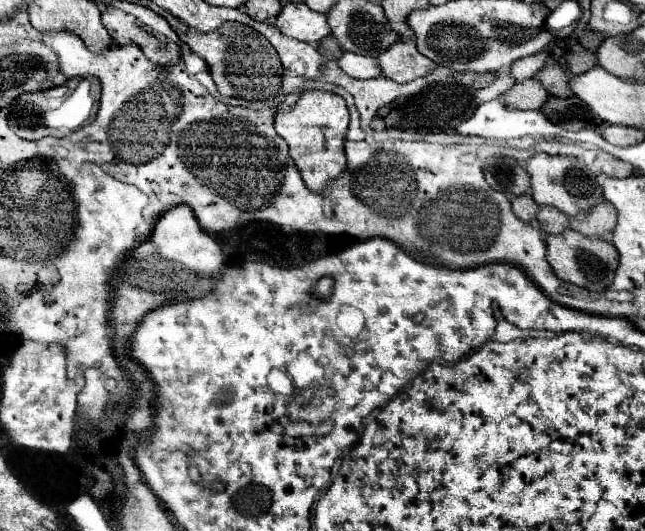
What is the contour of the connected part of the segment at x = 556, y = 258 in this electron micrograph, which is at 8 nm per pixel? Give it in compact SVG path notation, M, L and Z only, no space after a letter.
M567 228L563 234L547 236L547 260L559 280L581 286L591 292L603 292L611 286L619 266L619 254L611 242L599 238L585 238L583 234Z

